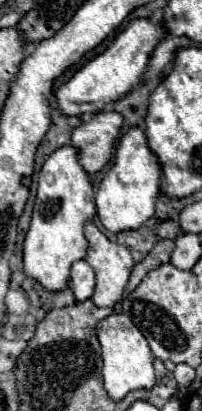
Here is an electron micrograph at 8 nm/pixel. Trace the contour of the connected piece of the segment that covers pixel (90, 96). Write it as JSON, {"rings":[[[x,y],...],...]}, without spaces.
{"rings":[[[148,18],[132,20],[102,54],[88,60],[80,70],[72,74],[68,82],[64,82],[56,90],[56,102],[60,112],[64,116],[96,114],[108,102],[124,98],[136,84],[142,82],[150,56],[160,40],[162,40],[162,30],[158,30],[158,22],[150,22]]]}

